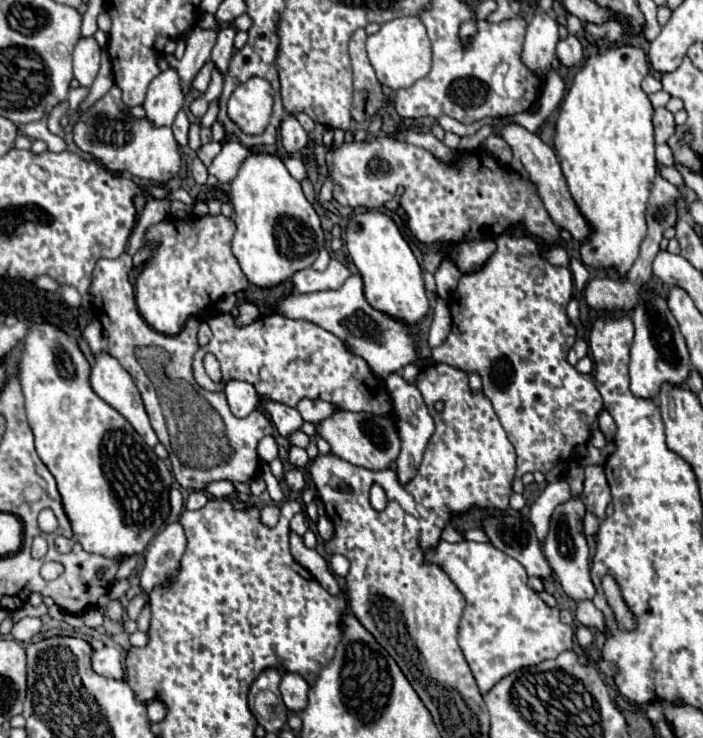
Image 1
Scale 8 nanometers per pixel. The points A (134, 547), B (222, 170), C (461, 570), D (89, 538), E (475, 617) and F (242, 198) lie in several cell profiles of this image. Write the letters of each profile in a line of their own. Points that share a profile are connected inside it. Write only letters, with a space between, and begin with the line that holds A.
A D
B
C E
F

